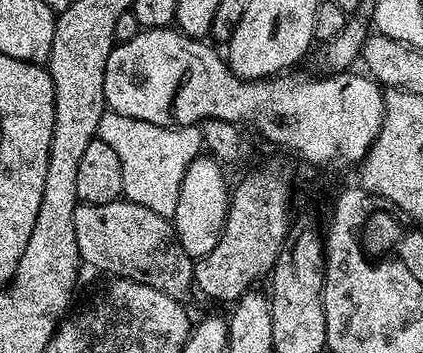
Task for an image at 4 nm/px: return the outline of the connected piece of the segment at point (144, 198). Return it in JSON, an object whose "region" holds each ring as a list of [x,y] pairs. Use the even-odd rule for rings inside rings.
{"region":[[[105,110],[96,134],[114,149],[114,153],[118,153],[118,161],[122,161],[123,198],[158,213],[164,219],[171,219],[174,209],[178,209],[182,177],[205,150],[203,130],[199,126],[163,127]]]}

